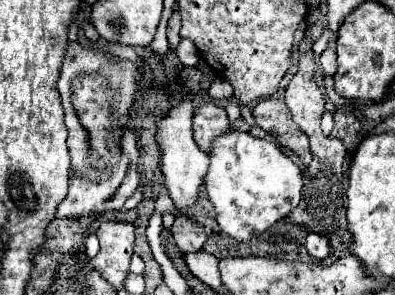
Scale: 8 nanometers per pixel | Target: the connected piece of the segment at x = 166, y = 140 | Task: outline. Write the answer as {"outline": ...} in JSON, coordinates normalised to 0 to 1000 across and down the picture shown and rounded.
{"outline":[[[461,342],[400,410],[395,437],[395,471],[410,512],[410,586],[420,600],[420,627],[451,722],[471,722],[506,675],[506,641],[516,634],[516,600],[532,553],[532,532],[511,519],[486,471],[486,390],[486,349]]]}

